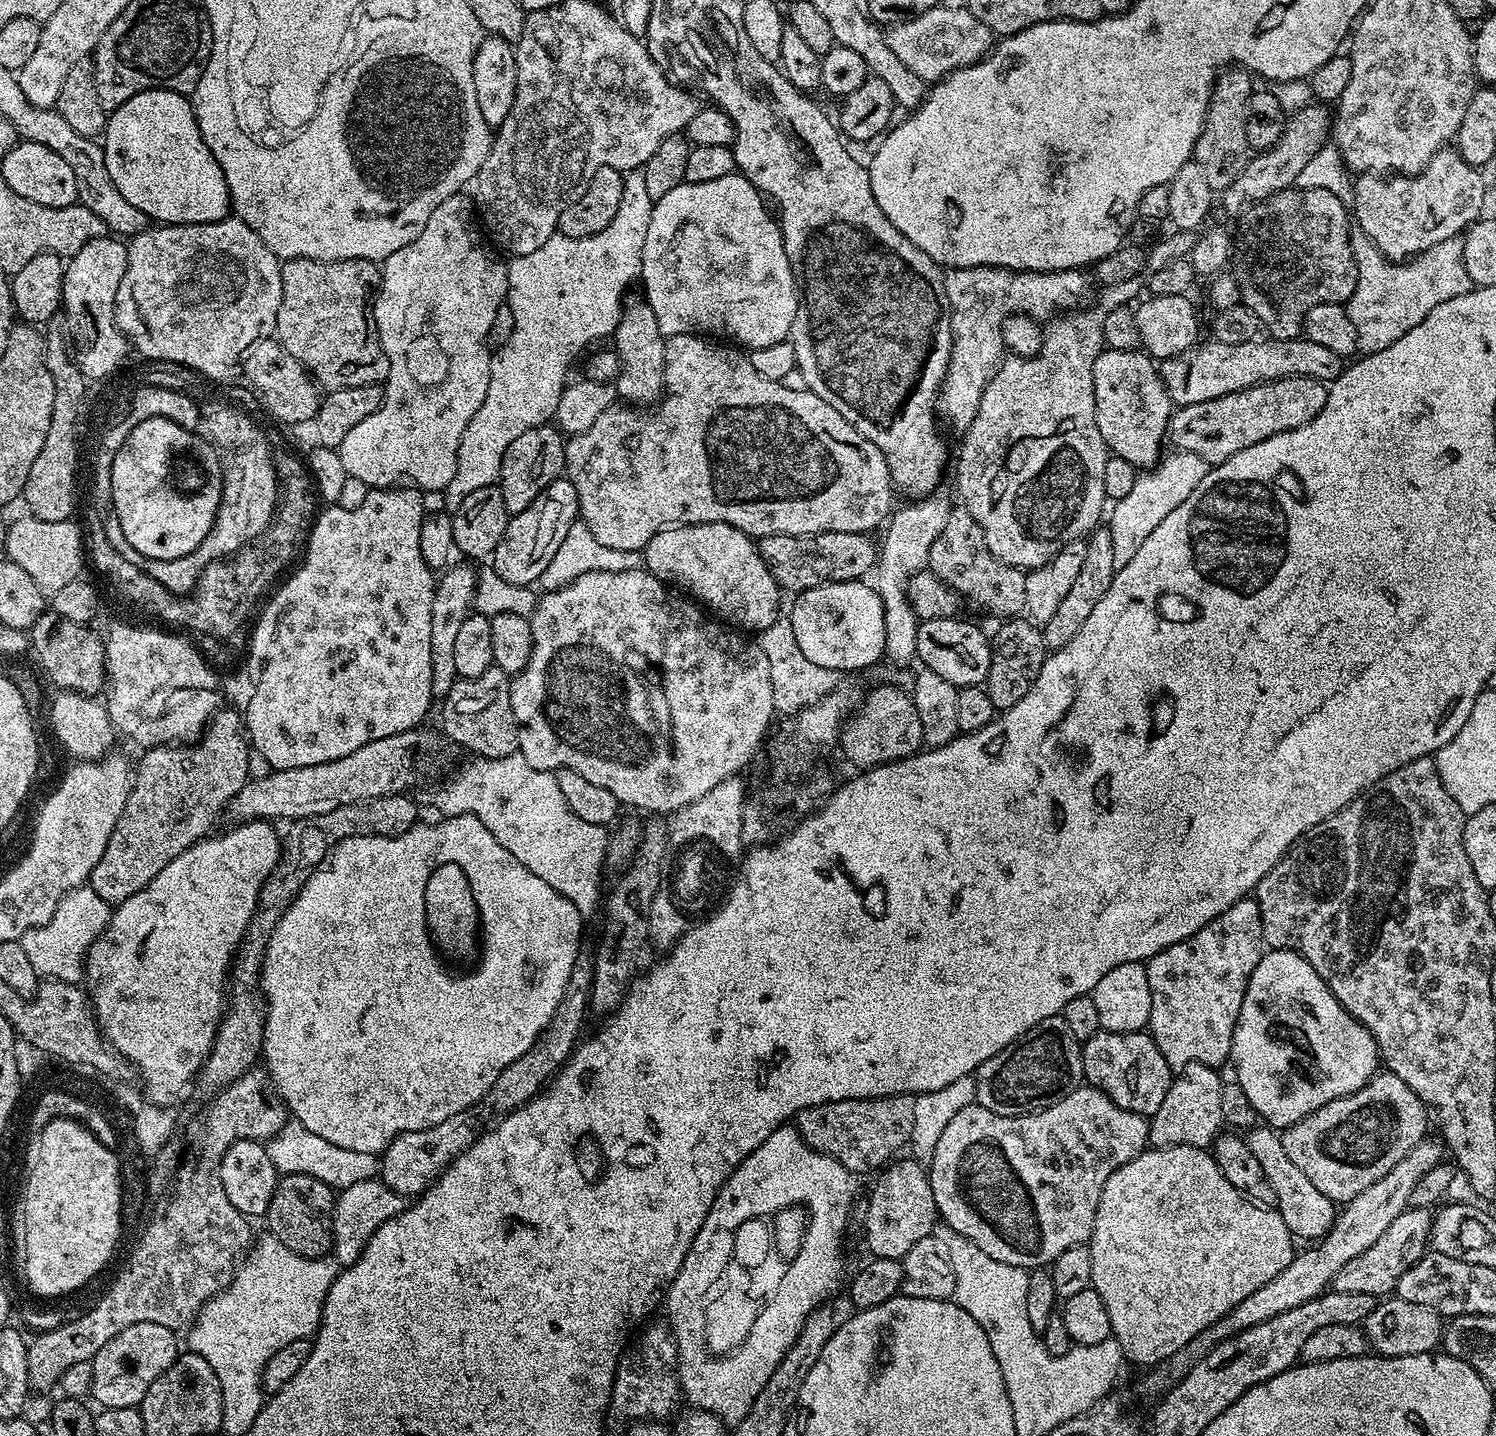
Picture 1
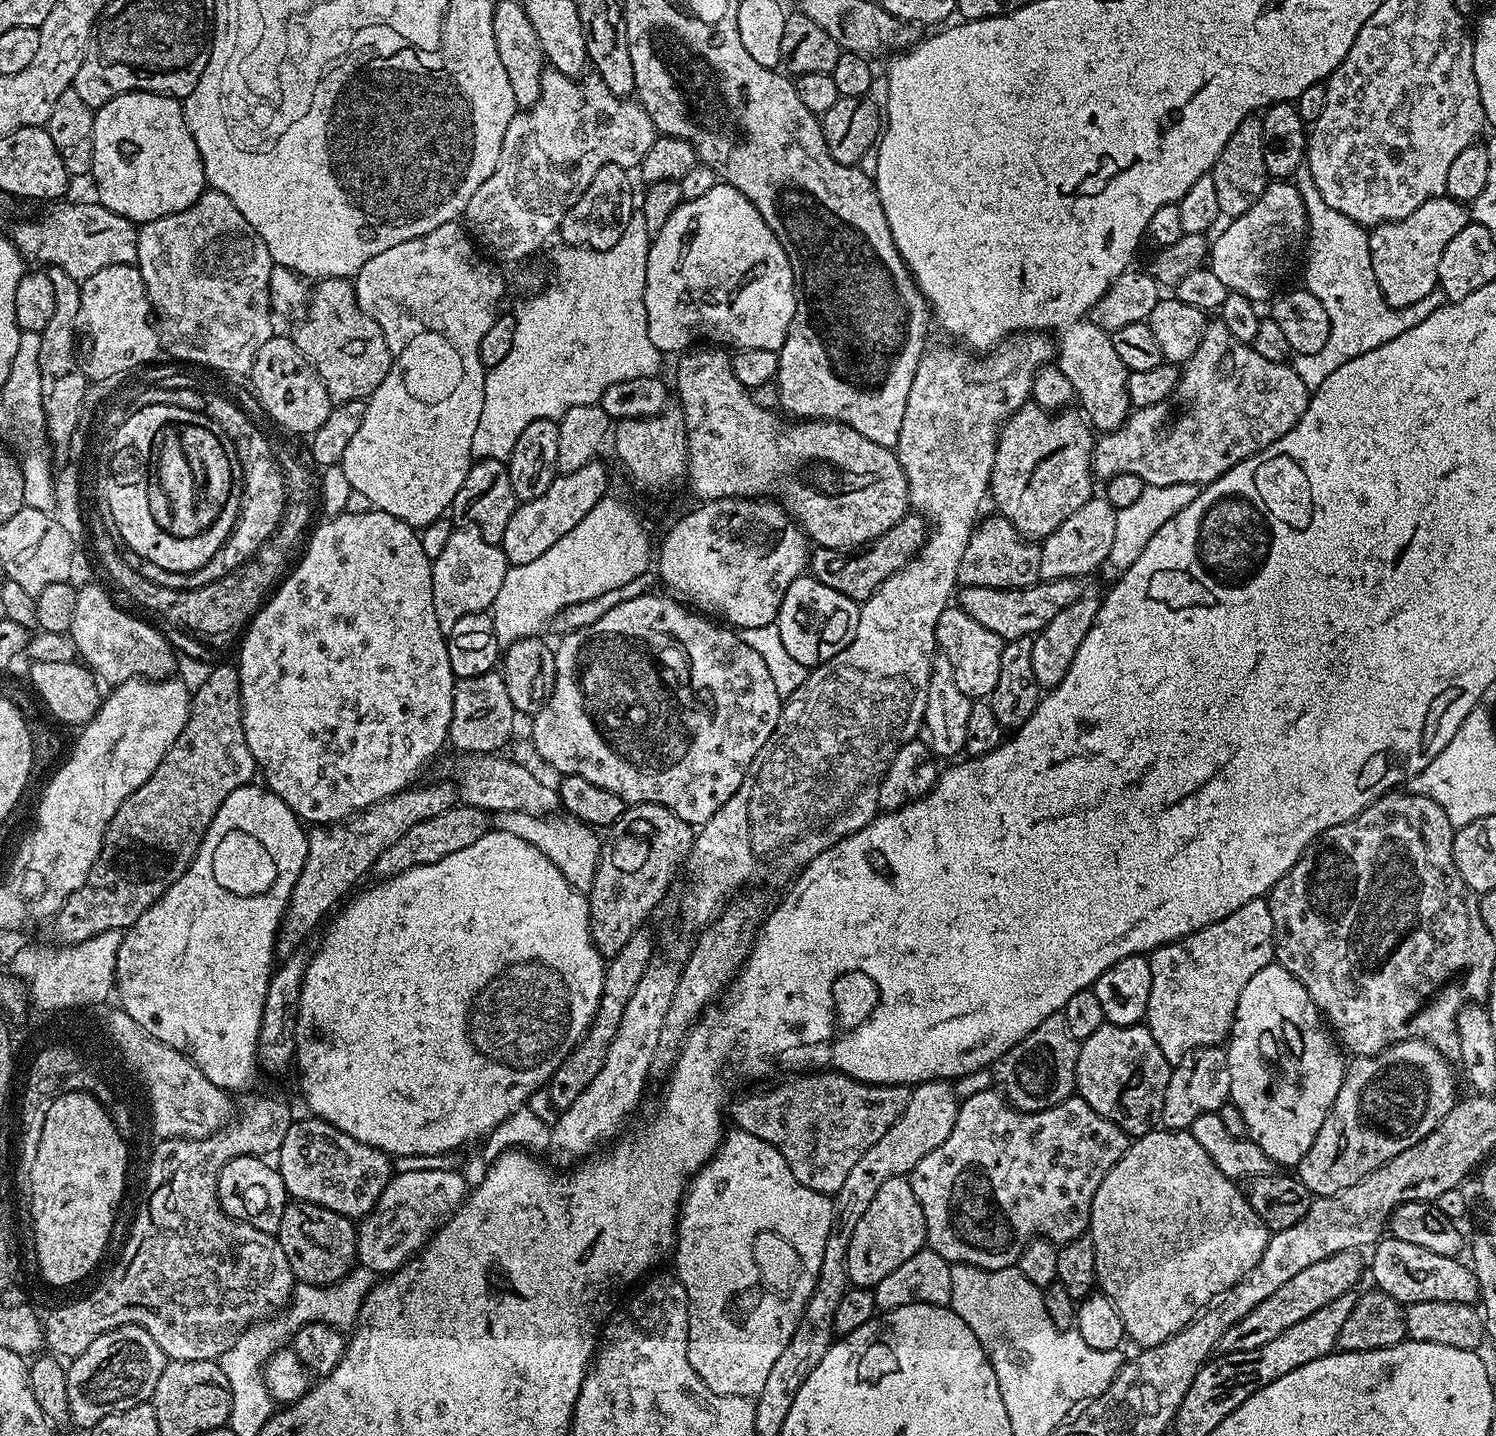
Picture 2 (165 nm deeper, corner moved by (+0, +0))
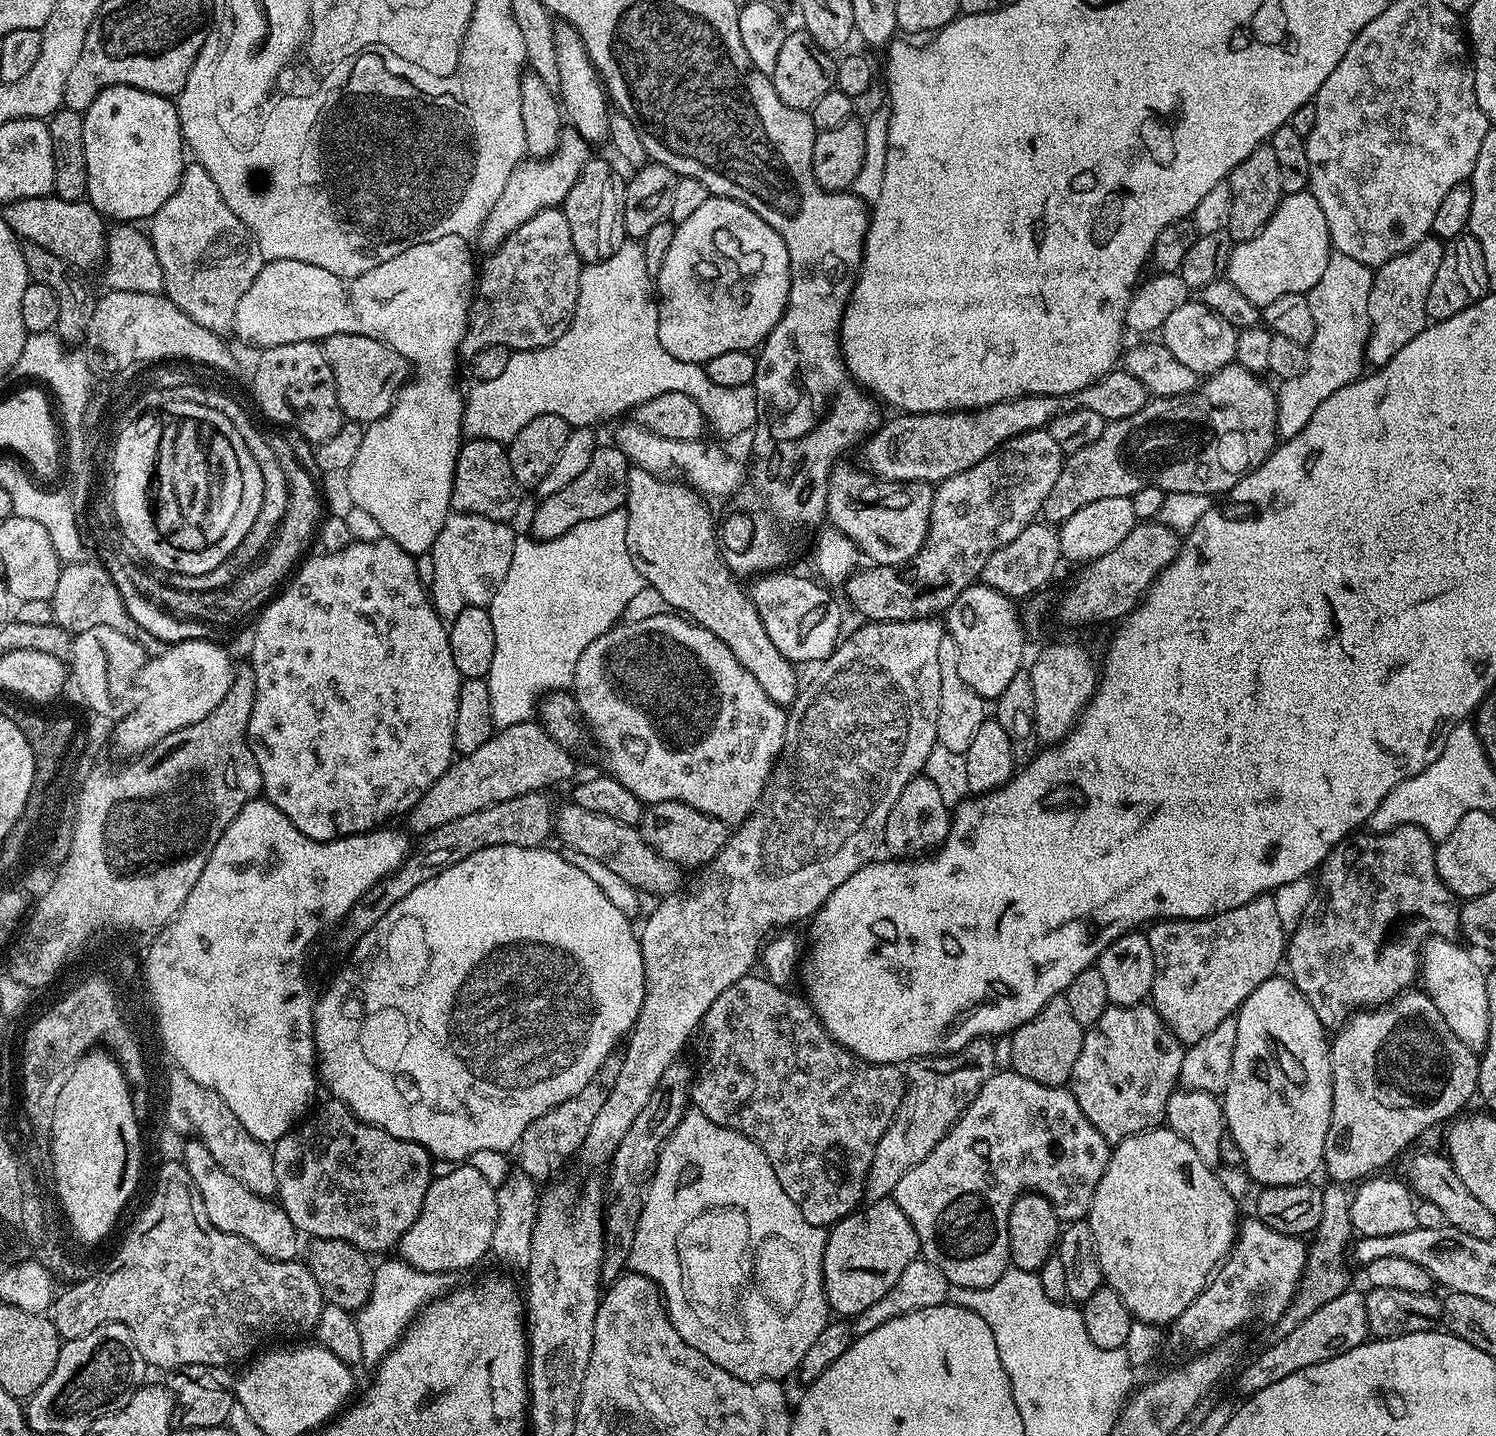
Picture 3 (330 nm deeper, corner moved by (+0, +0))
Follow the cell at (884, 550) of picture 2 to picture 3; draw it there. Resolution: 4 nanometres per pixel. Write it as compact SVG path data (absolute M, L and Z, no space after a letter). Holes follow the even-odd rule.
M1039 428L1010 438L993 455L970 466L970 470L962 470L940 481L932 493L932 521L928 527L928 537L916 557L903 566L872 564L868 568L857 567L846 581L848 598L853 606L860 610L863 619L868 622L927 620L947 613L954 598L980 580L982 566L986 566L990 554L994 554L994 550L1006 542L1014 542L1014 538L1018 538L1018 534L1022 534L1022 530L1026 530L1026 526L1041 515L1046 494L1050 494L1054 482L1058 482L1065 459L1064 447L1054 442L1054 434L1050 434L1047 428Z

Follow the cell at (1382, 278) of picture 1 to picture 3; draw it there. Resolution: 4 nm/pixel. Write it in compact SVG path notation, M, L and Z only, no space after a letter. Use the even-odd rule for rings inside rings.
M1333 251L1332 256L1326 262L1326 270L1322 278L1318 278L1316 285L1306 293L1310 302L1310 311L1314 313L1314 338L1308 345L1308 365L1298 378L1290 378L1279 385L1276 392L1276 431L1284 440L1294 438L1304 429L1306 422L1314 418L1314 410L1330 394L1334 394L1342 386L1352 384L1360 379L1366 368L1364 347L1368 345L1368 336L1372 331L1372 319L1368 316L1368 299L1372 289L1373 269L1367 268L1362 262L1354 262L1354 258L1346 258L1346 254Z

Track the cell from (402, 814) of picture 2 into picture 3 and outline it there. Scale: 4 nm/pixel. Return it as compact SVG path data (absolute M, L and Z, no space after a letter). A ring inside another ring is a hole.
M527 720L501 728L485 744L478 746L478 750L453 759L446 774L420 795L420 801L407 813L407 831L427 834L438 826L446 826L446 822L454 822L454 818L462 818L462 814L474 814L474 810L506 802L515 796L548 790L551 784L571 778L576 768L572 760L575 760L573 753L550 738L539 723Z

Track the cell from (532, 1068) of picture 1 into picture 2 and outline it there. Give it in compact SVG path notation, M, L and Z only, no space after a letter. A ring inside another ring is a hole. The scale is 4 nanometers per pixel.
M633 804L625 807L622 818L618 818L618 822L614 822L612 827L607 829L600 846L594 882L586 894L588 916L592 920L590 922L592 941L601 956L605 958L616 956L618 950L622 950L622 946L630 942L633 934L649 923L648 915L659 904L665 903L672 881L676 879L681 865L692 851L693 839L693 825L682 822L678 814L666 810L666 806L661 804Z

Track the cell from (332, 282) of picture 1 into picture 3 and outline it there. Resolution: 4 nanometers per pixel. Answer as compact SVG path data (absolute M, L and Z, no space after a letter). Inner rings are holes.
M334 334L322 342L330 366L334 370L334 382L338 390L338 406L344 411L344 419L365 426L373 424L392 409L396 394L410 376L410 365L402 354L374 338L358 334Z

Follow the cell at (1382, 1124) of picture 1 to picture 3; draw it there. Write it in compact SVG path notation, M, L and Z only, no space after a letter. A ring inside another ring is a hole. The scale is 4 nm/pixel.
M1405 990L1383 1006L1349 1016L1348 1023L1331 1037L1330 1047L1332 1113L1322 1168L1332 1175L1333 1181L1345 1186L1387 1169L1384 1167L1403 1148L1410 1147L1427 1128L1440 1123L1443 1125L1463 1113L1468 1099L1478 1092L1476 1083L1480 1062L1477 1053L1466 1046L1462 1038L1457 1038L1450 1026L1446 1026L1446 1018L1438 1014L1438 1006L1434 1006L1423 990Z

